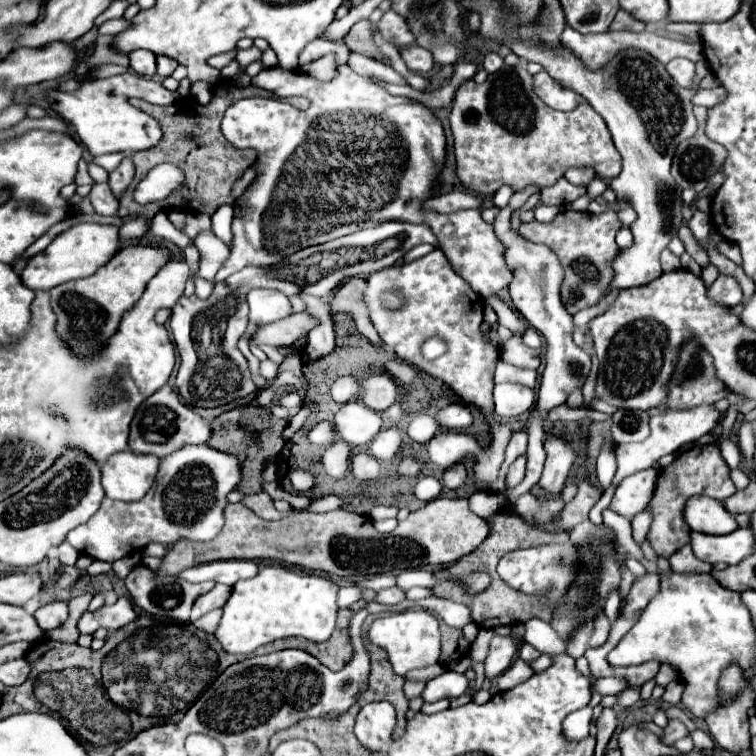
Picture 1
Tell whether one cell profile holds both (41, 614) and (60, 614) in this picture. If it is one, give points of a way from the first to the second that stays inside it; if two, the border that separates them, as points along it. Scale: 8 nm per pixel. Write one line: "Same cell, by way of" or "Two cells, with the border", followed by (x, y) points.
Same cell, by way of (51, 612)

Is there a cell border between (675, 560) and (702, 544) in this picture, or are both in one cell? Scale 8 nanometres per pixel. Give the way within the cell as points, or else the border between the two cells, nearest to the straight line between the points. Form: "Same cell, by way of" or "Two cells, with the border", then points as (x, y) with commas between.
Two cells, with the border (689, 544), (692, 547), (693, 553), (701, 561), (710, 563), (713, 566)

